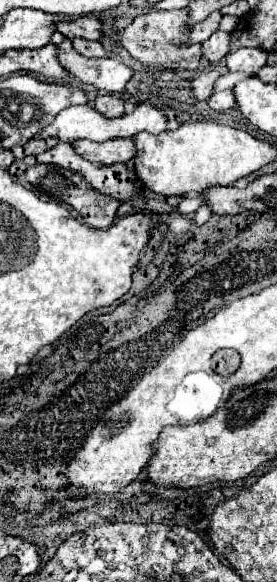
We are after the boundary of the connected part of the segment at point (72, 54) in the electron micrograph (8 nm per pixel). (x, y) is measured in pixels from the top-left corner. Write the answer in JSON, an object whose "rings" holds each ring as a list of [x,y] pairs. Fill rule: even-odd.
{"rings":[[[68,39],[58,47],[58,59],[72,77],[108,93],[124,91],[124,85],[132,77],[132,69],[116,59],[84,59]]]}

